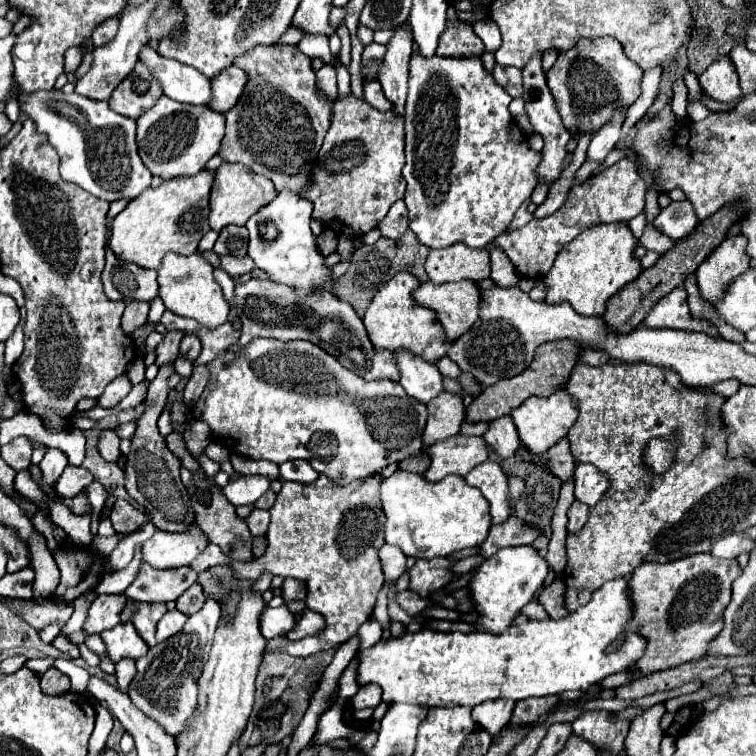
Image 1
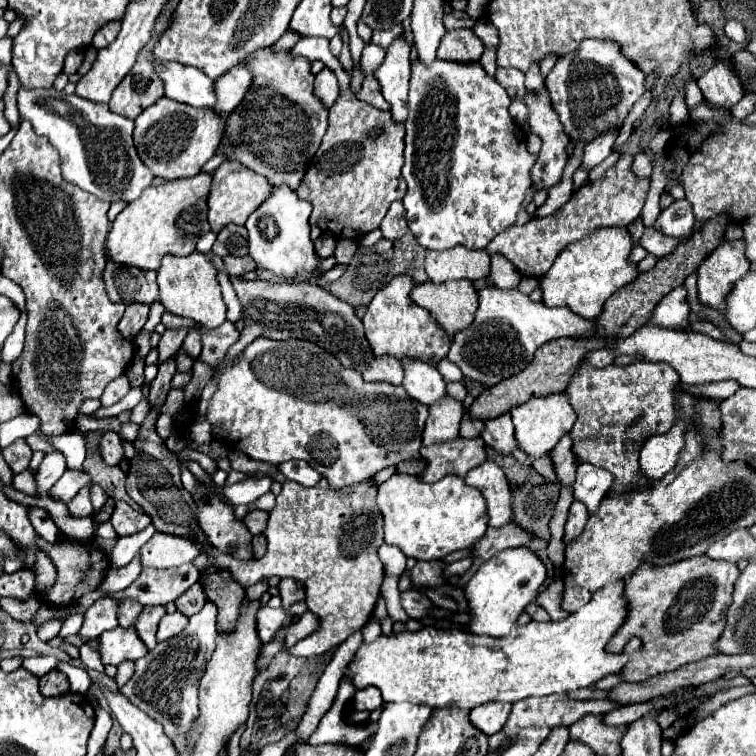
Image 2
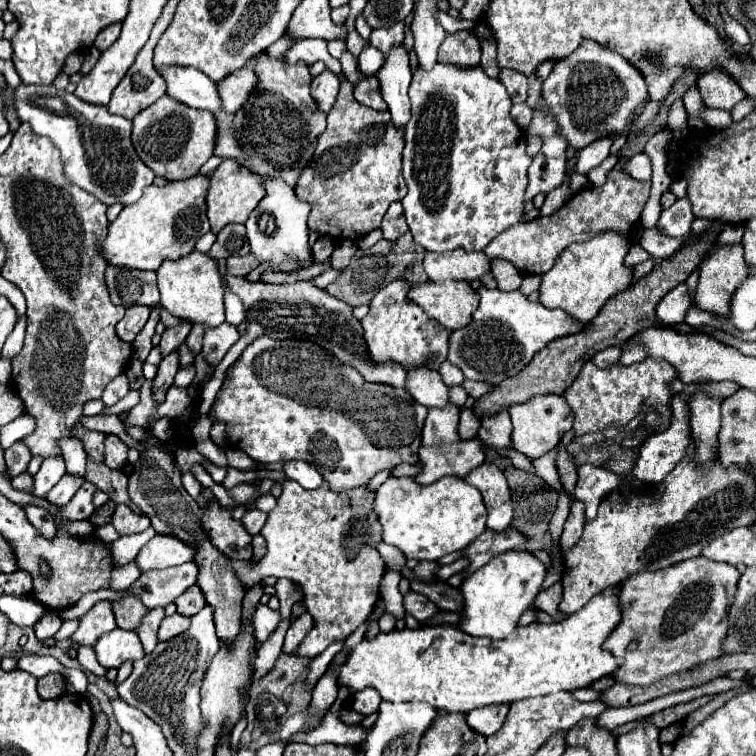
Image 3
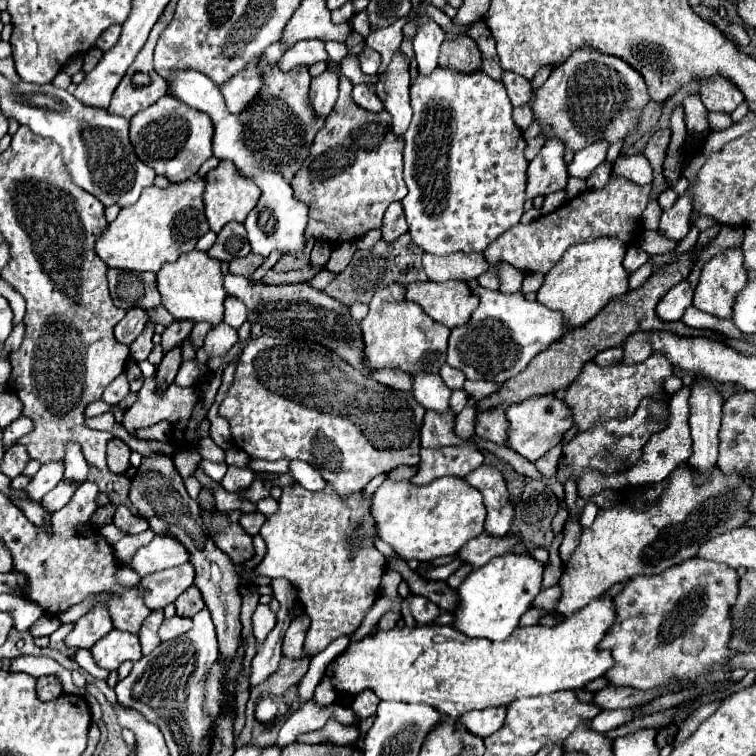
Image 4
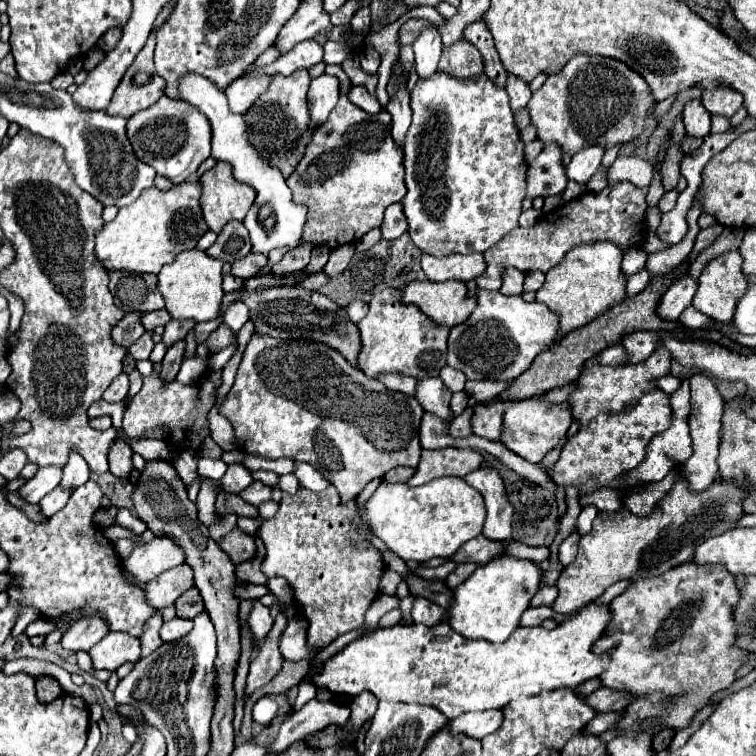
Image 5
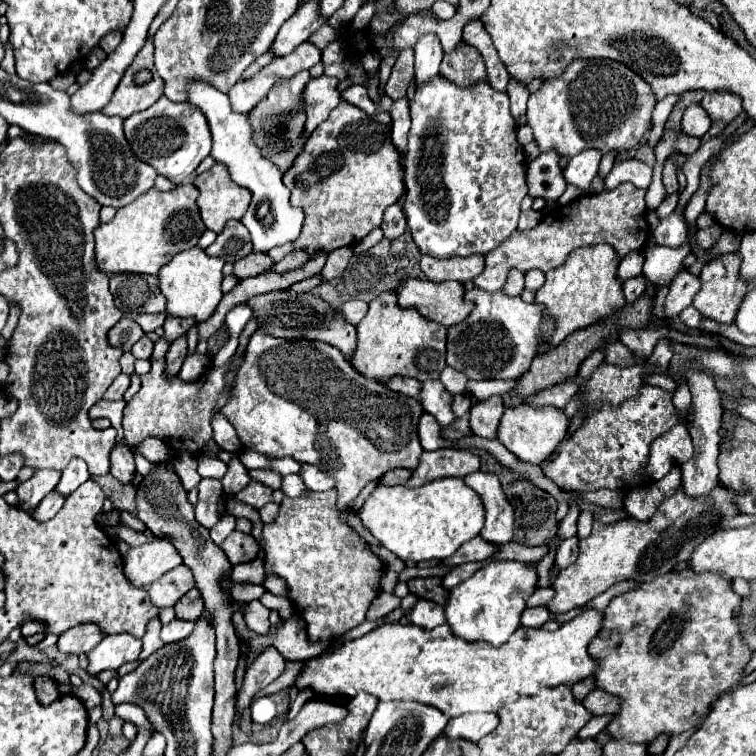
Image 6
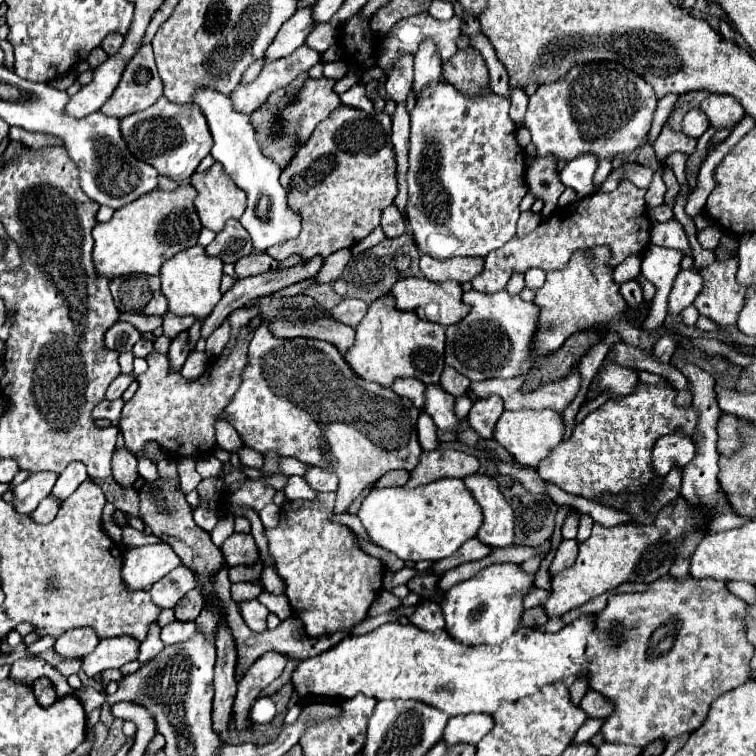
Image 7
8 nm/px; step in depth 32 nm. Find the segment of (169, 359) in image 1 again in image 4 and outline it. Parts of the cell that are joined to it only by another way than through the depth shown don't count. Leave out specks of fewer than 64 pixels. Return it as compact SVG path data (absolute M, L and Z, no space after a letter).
M176 320L172 326L168 326L166 330L164 330L164 334L162 334L162 350L164 350L164 354L166 352L170 352L172 348L176 348L176 346L180 346L186 338L188 338L188 332L192 330L192 326L194 326L194 322L190 322L190 320Z

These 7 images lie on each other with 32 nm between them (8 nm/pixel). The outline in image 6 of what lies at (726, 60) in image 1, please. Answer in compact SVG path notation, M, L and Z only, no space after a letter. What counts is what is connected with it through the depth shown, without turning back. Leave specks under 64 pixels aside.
M706 92L700 104L712 120L732 122L742 112L742 98L732 92Z

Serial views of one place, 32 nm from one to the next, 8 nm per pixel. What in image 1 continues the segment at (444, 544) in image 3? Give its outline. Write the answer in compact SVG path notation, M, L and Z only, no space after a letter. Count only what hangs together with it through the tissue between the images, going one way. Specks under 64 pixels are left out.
M396 470L390 478L386 478L380 486L380 500L386 514L386 544L398 546L406 556L414 558L436 558L436 556L448 556L456 550L464 550L470 546L480 546L490 532L492 516L490 516L490 504L482 496L478 488L472 488L466 484L464 478L450 474L442 478L440 482L430 482L422 474L412 474L404 470Z

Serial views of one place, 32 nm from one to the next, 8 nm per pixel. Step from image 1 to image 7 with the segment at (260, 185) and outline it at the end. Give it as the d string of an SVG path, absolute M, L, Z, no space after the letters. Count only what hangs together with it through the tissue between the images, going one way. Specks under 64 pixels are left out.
M216 162L210 170L194 174L190 184L198 190L194 204L204 228L220 232L230 218L240 218L244 214L246 192L232 182L222 164Z

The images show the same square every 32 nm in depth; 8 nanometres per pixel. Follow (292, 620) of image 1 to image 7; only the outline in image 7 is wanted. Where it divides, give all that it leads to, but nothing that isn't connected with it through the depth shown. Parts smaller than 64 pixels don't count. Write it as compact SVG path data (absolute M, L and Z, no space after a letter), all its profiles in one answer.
M250 600L250 602L242 602L240 608L242 608L240 610L242 618L252 632L264 632L266 630L266 618L270 614L266 606L262 606L258 600Z

